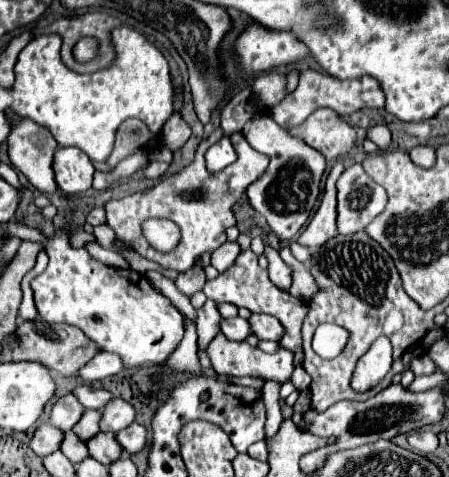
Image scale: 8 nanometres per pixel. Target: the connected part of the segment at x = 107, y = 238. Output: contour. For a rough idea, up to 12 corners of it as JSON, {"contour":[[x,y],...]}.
{"contour":[[109,224],[97,226],[93,234],[101,246],[111,248],[115,232]]}

